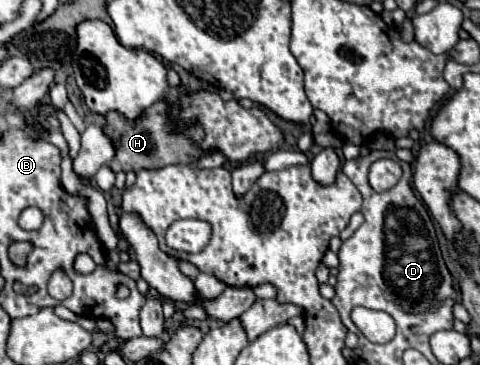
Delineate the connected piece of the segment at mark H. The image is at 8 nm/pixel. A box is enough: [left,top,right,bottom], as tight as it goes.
[104,102,206,172]

